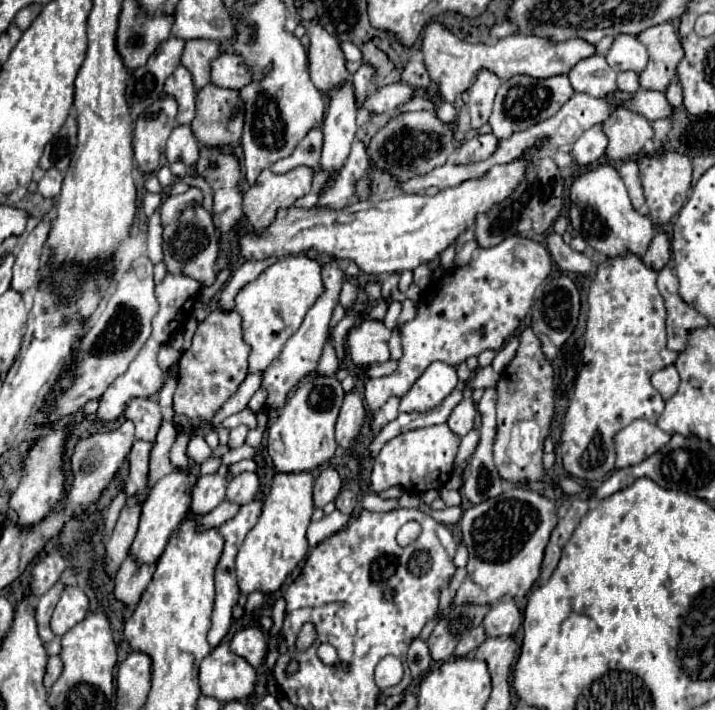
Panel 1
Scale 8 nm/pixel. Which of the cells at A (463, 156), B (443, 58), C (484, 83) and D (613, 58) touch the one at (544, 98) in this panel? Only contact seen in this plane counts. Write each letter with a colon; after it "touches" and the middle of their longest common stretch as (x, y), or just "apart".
A: touches (495, 135)
B: touches (534, 76)
C: touches (493, 101)
D: apart

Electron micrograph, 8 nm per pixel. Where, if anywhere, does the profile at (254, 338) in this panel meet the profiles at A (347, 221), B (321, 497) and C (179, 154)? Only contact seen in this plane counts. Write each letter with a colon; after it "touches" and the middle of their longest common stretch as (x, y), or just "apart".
A: touches (293, 254)
B: apart
C: apart

